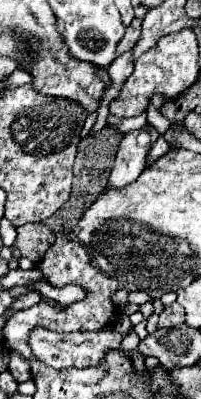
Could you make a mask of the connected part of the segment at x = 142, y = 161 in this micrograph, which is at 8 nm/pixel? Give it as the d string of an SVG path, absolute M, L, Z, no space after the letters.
M153 125L123 135L115 165L111 169L109 187L125 187L143 173L143 169L147 167L147 155L151 151L151 145L159 139L159 135L161 133Z

